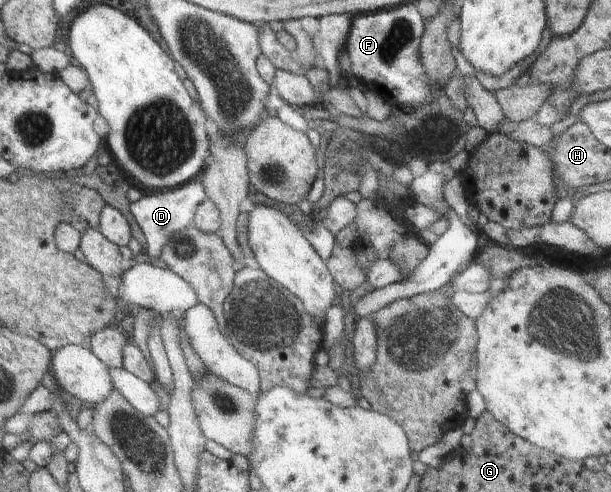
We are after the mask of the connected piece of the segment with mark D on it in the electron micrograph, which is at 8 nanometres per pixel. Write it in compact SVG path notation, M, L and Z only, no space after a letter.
M201 179L189 181L174 190L167 189L159 194L149 194L140 201L131 203L132 213L136 216L139 226L143 229L147 239L148 256L151 261L161 258L163 248L172 239L172 236L183 232L194 224L197 209L202 202L208 199L207 191Z

